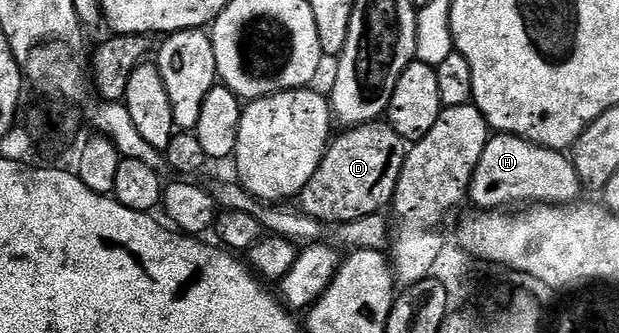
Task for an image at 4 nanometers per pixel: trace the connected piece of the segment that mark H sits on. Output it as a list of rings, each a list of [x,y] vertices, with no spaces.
[[[495,133],[484,148],[483,155],[480,156],[478,167],[476,168],[472,180],[470,181],[469,201],[475,202],[479,211],[502,210],[503,208],[518,208],[523,204],[545,204],[547,206],[564,206],[574,204],[579,201],[584,187],[574,165],[563,151],[549,150],[543,146],[537,146],[535,142],[525,142],[522,138],[517,138],[515,134]]]

